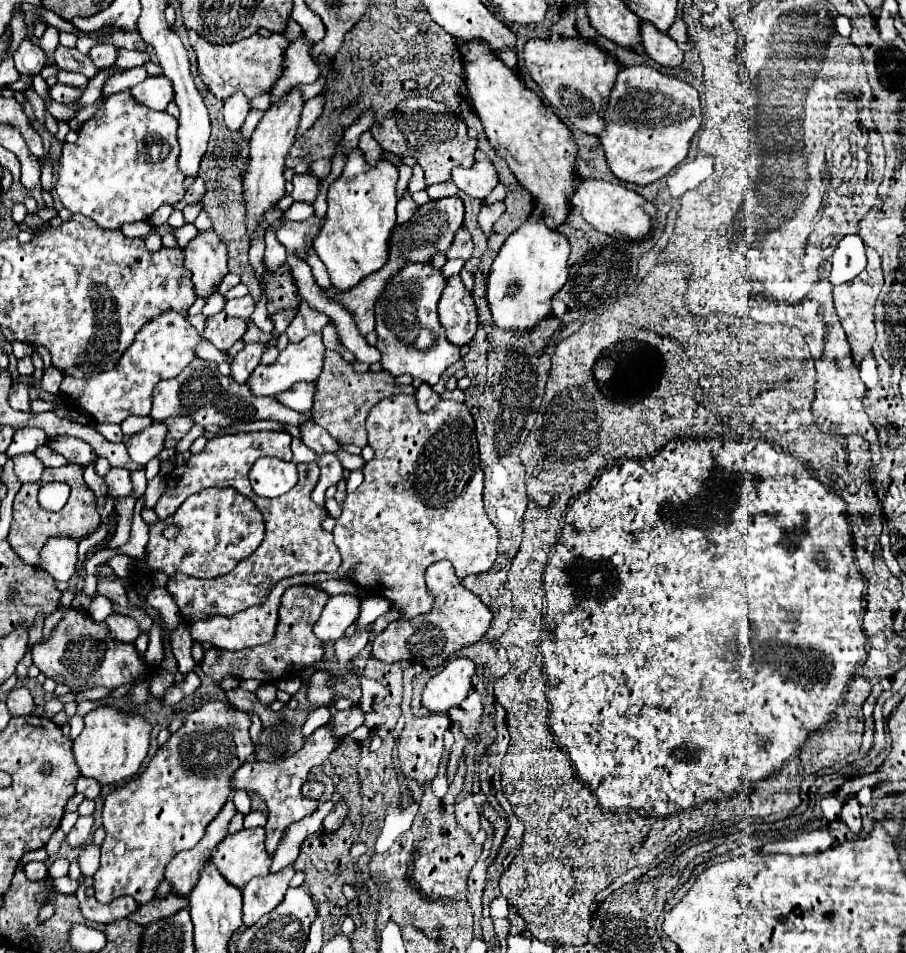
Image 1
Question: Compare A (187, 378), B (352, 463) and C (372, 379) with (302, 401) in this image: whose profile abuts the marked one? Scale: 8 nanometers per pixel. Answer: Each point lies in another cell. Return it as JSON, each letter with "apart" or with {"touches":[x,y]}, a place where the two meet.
{"A":{"touches":[288,407]},"B":"apart","C":{"touches":[313,398]}}

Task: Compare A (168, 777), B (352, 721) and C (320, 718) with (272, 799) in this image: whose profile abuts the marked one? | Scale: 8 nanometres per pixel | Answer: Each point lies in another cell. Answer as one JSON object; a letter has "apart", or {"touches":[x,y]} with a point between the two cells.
{"A":{"touches":[234,774]},"B":{"touches":[333,732]},"C":{"touches":[316,729]}}

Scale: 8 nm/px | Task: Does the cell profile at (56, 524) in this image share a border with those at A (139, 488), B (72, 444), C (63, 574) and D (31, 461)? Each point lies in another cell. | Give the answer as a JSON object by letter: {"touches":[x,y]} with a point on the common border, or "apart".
{"A":"apart","B":{"touches":[77,463]},"C":{"touches":[51,538]},"D":{"touches":[35,482]}}

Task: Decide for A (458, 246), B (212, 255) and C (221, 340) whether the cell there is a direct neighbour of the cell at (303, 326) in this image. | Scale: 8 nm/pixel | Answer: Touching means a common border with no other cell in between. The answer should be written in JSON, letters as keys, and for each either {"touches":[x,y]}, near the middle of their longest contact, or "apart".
{"A":"apart","B":"apart","C":"apart"}

